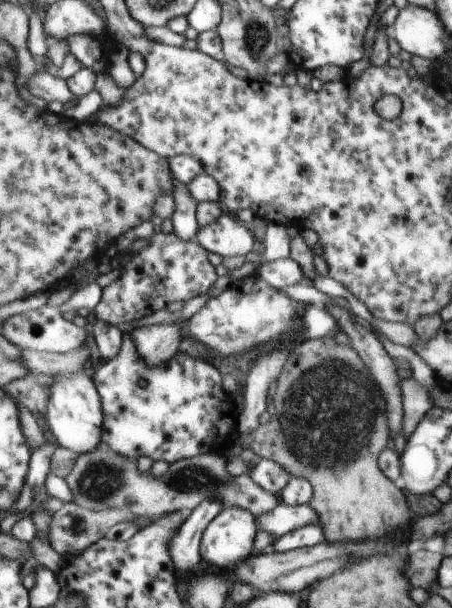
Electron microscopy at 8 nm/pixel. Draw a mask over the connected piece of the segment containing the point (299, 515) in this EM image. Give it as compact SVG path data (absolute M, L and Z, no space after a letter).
M283 501L270 512L258 518L260 528L273 533L278 539L294 530L313 525L320 526L321 519L312 504L291 506Z

